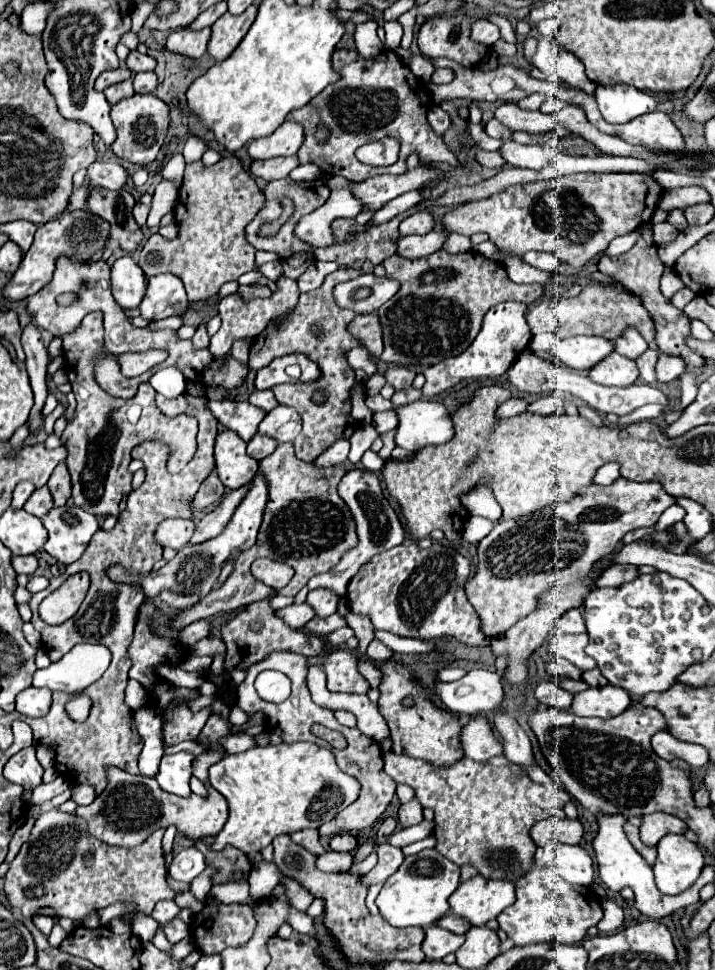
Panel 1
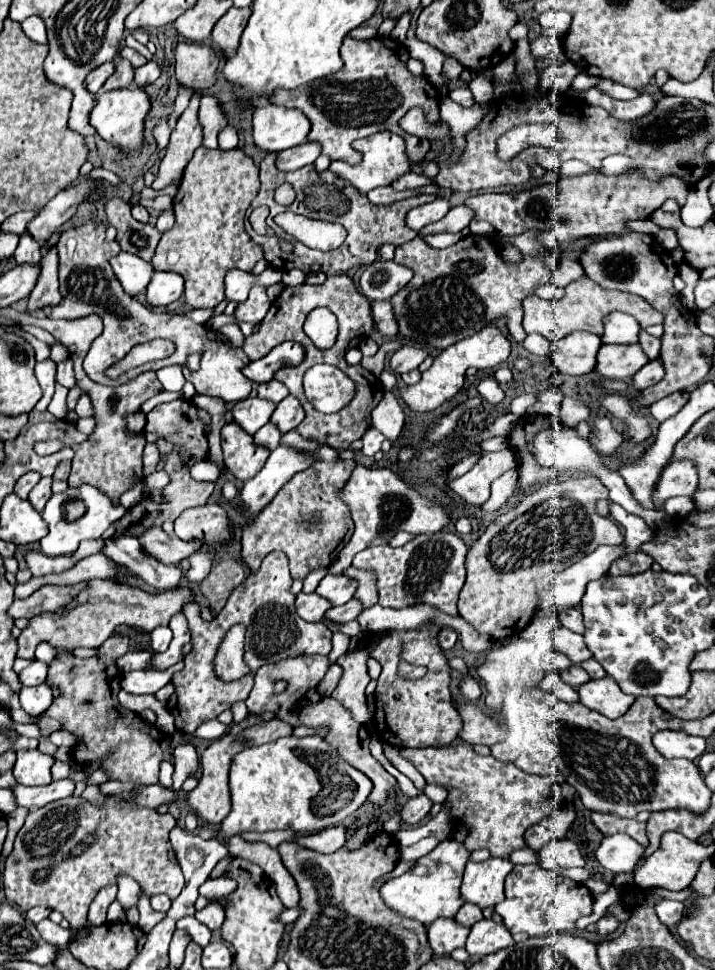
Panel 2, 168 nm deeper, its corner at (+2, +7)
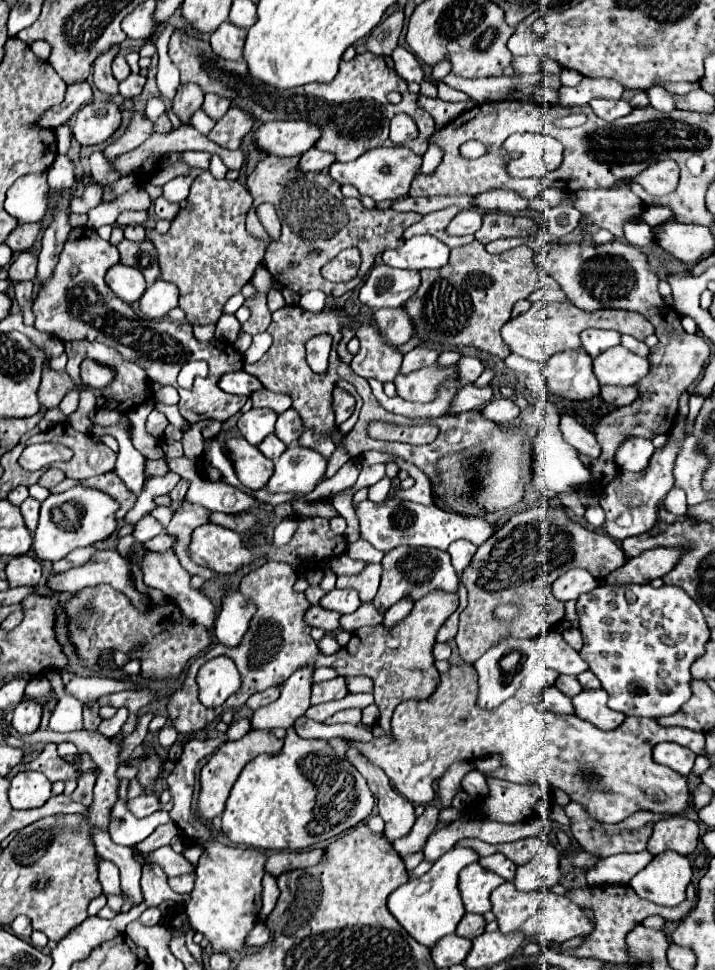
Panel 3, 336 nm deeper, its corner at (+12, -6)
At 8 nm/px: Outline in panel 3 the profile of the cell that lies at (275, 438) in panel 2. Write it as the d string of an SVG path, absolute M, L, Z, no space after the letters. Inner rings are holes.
M269 434L257 448L263 452L263 456L267 456L267 458L271 458L271 460L277 460L277 458L285 452L287 446L285 446L275 434Z

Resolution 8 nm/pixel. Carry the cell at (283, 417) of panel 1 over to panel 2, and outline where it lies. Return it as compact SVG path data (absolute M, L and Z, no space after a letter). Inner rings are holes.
M289 395L287 399L283 399L283 401L277 405L277 409L275 409L271 421L279 427L279 431L287 433L287 431L295 429L295 427L303 421L303 417L305 417L305 411L303 411L299 399L293 397L293 395Z

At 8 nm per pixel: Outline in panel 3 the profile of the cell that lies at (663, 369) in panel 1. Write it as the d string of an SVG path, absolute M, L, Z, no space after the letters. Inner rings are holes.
M601 386L599 396L611 404L611 406L629 406L633 400L637 400L637 386L621 388L621 386Z

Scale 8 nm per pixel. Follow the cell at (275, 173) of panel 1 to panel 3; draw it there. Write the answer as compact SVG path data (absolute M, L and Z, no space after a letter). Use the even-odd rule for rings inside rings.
M311 148L311 150L307 150L307 152L301 156L301 160L299 160L297 166L301 168L301 172L321 172L321 170L329 168L329 166L333 164L333 160L335 160L333 154L321 152L321 150L317 150L317 148Z

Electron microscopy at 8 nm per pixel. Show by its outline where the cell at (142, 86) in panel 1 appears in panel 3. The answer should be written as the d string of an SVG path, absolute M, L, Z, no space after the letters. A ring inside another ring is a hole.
M131 74L127 80L123 80L119 84L119 94L123 98L135 98L135 96L139 96L141 90L143 90L143 86L145 86L145 80L147 78L141 76L141 74Z

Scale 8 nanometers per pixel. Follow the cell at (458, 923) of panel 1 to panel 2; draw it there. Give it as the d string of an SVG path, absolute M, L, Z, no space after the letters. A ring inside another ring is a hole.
M465 903L459 909L459 913L455 915L455 921L459 921L461 925L467 925L467 927L473 927L481 919L483 919L483 913L479 907L475 907L475 903Z

